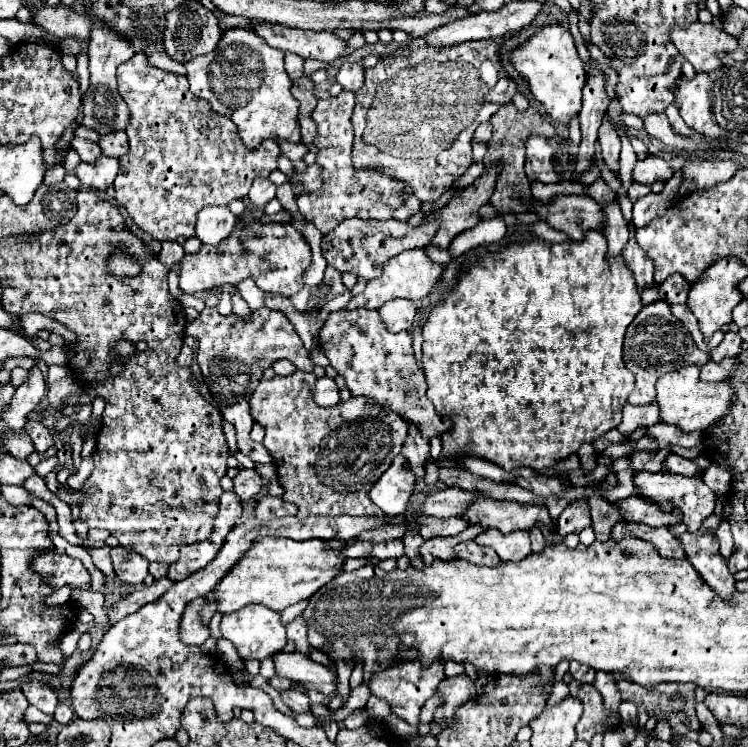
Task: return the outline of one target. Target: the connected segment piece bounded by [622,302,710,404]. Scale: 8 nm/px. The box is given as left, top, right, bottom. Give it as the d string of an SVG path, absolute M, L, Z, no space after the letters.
M666 302L650 304L640 310L640 314L632 320L632 324L626 330L622 356L624 356L626 368L636 376L636 388L628 396L630 404L652 404L654 392L656 392L654 384L662 374L680 370L690 364L704 366L710 360L708 352L700 350L694 344L690 332L686 332L682 322L678 322L678 320L674 320L674 316L670 316L670 306Z

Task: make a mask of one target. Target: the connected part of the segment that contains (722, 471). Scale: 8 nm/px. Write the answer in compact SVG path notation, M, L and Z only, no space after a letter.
M715 462L711 463L703 475L703 480L706 485L713 490L718 497L723 497L728 494L731 479L732 472L730 468L718 466Z

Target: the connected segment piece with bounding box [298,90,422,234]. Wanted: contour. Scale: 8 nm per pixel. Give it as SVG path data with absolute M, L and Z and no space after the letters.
M342 90L342 94L336 98L318 100L312 112L312 120L316 122L316 128L318 128L314 146L318 148L316 164L322 168L322 188L316 192L302 194L298 198L298 210L322 234L334 230L338 224L342 224L348 218L406 222L410 216L414 216L422 208L422 202L410 192L406 184L400 184L398 180L378 170L356 170L354 168L352 164L354 130L350 122L352 110L354 110L354 92Z

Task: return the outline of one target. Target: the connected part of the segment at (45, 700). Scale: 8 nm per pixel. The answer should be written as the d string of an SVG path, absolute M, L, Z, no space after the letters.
M28 682L28 684L22 684L22 692L32 706L36 706L38 710L42 710L46 714L54 714L56 704L58 704L58 694L50 684Z

